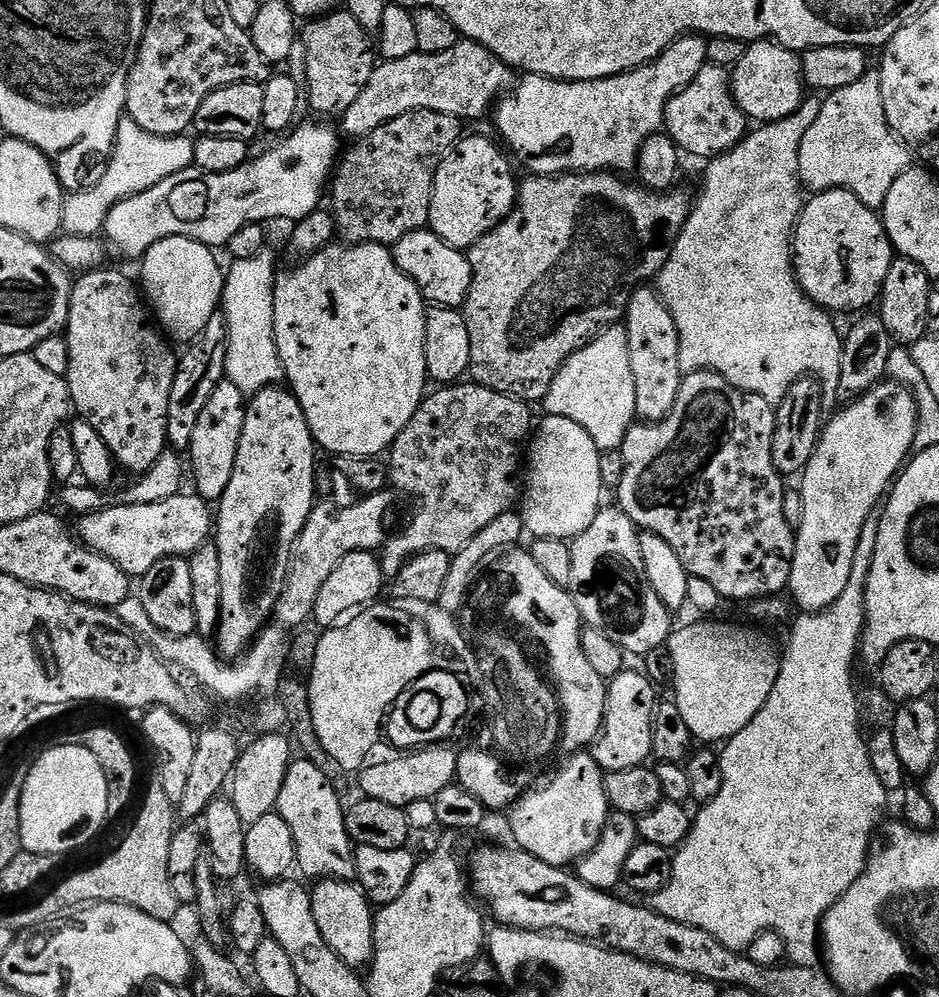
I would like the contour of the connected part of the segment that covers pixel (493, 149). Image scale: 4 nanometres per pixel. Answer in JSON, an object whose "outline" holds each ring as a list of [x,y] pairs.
{"outline":[[[465,135],[444,155],[436,171],[428,228],[447,244],[461,250],[471,248],[487,232],[493,232],[516,207],[518,176],[512,173],[513,161],[493,140],[488,136]]]}

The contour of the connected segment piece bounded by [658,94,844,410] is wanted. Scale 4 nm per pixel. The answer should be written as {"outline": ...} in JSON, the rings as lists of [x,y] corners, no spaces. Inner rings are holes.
{"outline":[[[809,95],[800,103],[798,110],[794,110],[794,114],[790,114],[778,122],[753,127],[735,148],[731,148],[723,156],[715,157],[709,163],[712,165],[709,166],[708,173],[704,176],[704,189],[701,190],[700,197],[698,195],[695,197],[694,207],[688,215],[686,226],[680,231],[680,237],[673,244],[672,252],[660,271],[658,291],[678,326],[680,365],[685,374],[690,372],[716,372],[722,378],[726,378],[726,382],[766,398],[766,402],[770,402],[773,406],[779,406],[782,398],[786,398],[786,390],[790,390],[790,386],[794,386],[794,382],[798,382],[804,376],[811,376],[819,380],[822,386],[825,409],[832,410],[837,407],[836,400],[838,401],[840,396],[838,378],[842,374],[842,354],[844,353],[842,332],[836,329],[836,324],[832,321],[835,319],[825,309],[817,306],[802,290],[802,286],[796,280],[796,270],[792,267],[792,233],[796,230],[796,220],[800,216],[802,207],[802,199],[800,200],[800,192],[802,193],[800,147],[802,146],[802,138],[806,138],[806,130],[810,130],[810,126],[814,126],[814,121],[818,118],[821,103],[822,100],[819,95]]]}

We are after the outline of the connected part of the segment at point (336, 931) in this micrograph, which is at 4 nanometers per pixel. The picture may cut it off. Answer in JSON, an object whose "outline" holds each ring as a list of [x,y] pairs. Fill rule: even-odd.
{"outline":[[[322,880],[311,889],[314,922],[326,938],[326,946],[350,967],[360,970],[371,965],[374,950],[374,905],[360,885],[351,880]]]}

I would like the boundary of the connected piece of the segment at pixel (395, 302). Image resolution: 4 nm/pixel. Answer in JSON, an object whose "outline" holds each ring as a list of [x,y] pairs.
{"outline":[[[333,242],[320,252],[314,252],[303,262],[297,263],[293,272],[277,275],[274,290],[274,334],[284,375],[290,391],[298,398],[306,414],[306,422],[312,437],[321,449],[333,452],[336,458],[346,456],[375,456],[387,453],[392,443],[402,434],[406,422],[414,418],[418,406],[424,401],[426,389],[430,384],[426,370],[426,301],[418,286],[397,266],[391,251],[383,244],[345,244]]]}

